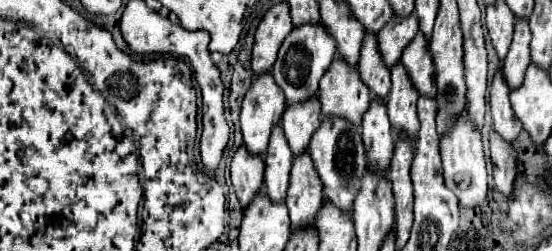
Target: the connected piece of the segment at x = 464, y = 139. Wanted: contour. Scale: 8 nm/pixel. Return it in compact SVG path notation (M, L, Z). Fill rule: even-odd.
M466 111L460 113L460 119L454 125L454 129L450 129L450 133L440 141L440 151L442 151L442 165L444 165L444 183L458 197L460 207L476 207L478 203L482 203L488 195L486 161L484 161L480 133L468 121Z

